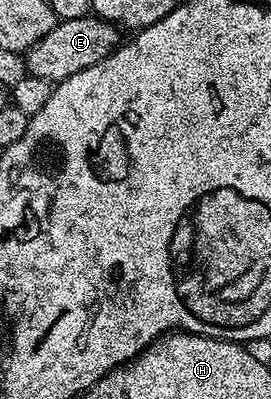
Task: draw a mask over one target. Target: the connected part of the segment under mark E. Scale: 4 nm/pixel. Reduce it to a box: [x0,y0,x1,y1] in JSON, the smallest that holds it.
[26,16,121,83]

